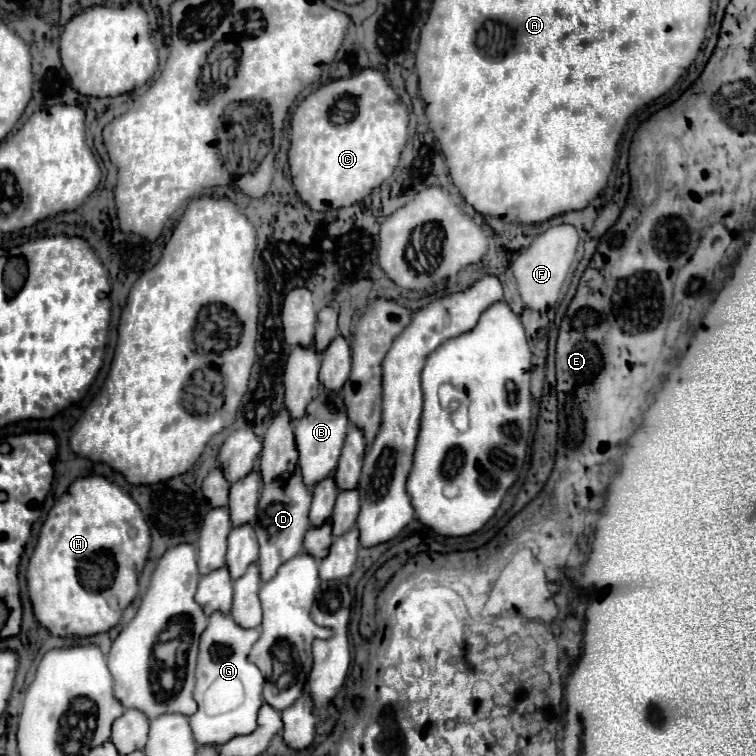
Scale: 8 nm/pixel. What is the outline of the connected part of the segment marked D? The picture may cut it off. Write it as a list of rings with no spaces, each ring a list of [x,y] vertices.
[[[298,473],[292,475],[288,481],[274,481],[270,485],[264,485],[258,503],[258,517],[254,523],[254,531],[260,543],[258,567],[262,583],[272,579],[282,563],[302,553],[302,541],[310,527],[308,521],[310,501],[312,501],[312,487],[306,487]]]

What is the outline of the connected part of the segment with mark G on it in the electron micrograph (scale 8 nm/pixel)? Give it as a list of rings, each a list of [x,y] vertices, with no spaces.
[[[212,613],[208,627],[200,635],[200,651],[198,651],[198,667],[196,667],[196,689],[194,701],[198,703],[198,711],[190,717],[192,735],[198,745],[224,745],[234,735],[248,735],[256,729],[256,717],[262,707],[262,685],[264,677],[260,669],[248,661],[248,653],[252,645],[260,637],[258,629],[242,629],[234,623],[230,615]]]

